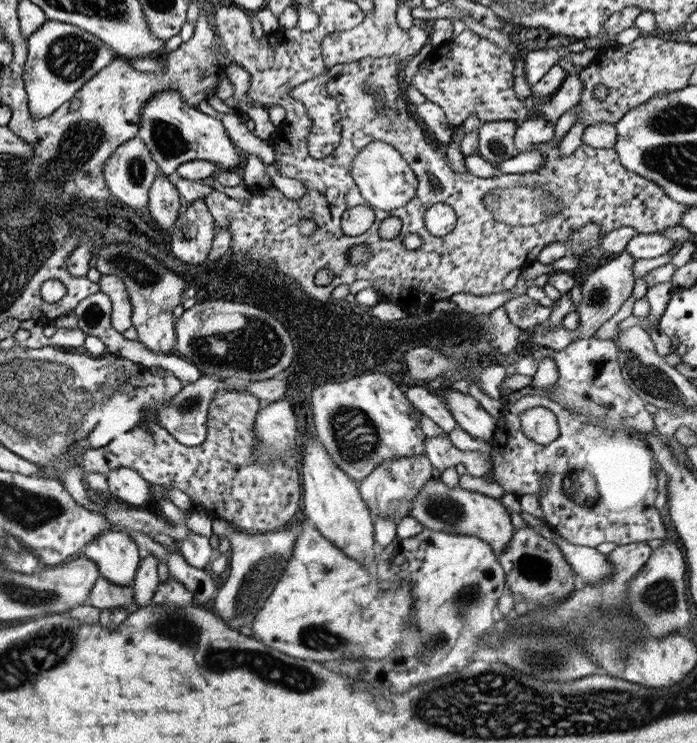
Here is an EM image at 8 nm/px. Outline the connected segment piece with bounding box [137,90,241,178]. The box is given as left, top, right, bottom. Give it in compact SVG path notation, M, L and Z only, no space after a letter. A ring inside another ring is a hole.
M171 90L159 92L147 100L147 104L141 108L138 131L137 137L158 166L158 174L168 178L174 177L174 170L180 164L194 159L213 162L217 167L224 168L223 171L230 172L239 164L241 153L235 151L221 122L190 107L179 98L179 93Z

